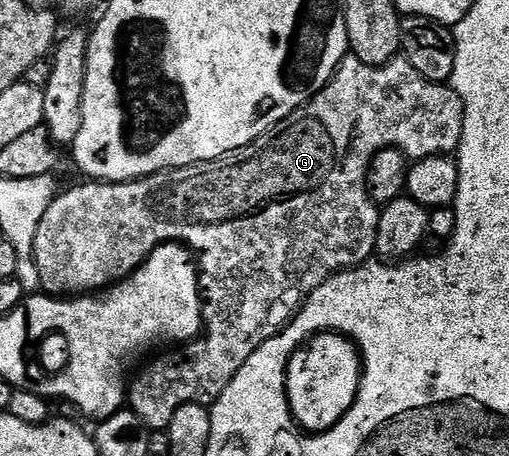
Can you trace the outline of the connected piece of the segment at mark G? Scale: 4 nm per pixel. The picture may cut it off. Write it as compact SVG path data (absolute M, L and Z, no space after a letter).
M347 57L338 65L337 72L333 74L331 81L318 95L313 96L295 113L291 113L286 119L279 121L267 133L263 133L255 142L243 149L232 151L230 155L225 155L221 159L196 163L190 167L177 167L173 171L160 171L157 175L132 179L126 183L85 181L82 187L73 187L70 191L62 190L50 205L49 211L43 213L43 221L39 221L39 233L35 233L33 260L39 269L41 286L54 297L80 297L86 293L97 293L102 289L108 289L114 283L120 283L122 279L137 270L153 250L165 243L179 243L188 247L190 252L195 253L196 262L199 264L203 334L184 344L180 349L170 350L173 351L170 355L158 354L156 356L158 359L154 363L146 362L132 376L127 387L128 410L134 411L150 432L164 432L171 425L171 417L175 417L175 409L179 409L179 405L187 405L188 403L209 405L214 399L218 399L223 393L223 389L227 389L227 385L231 385L235 373L239 373L239 369L243 369L243 365L247 365L247 357L251 357L251 353L255 353L255 349L259 349L259 345L263 345L268 339L275 337L278 331L301 310L309 294L315 289L319 289L319 285L323 285L323 281L327 281L331 276L337 275L341 271L350 271L352 267L360 267L361 264L370 262L374 258L377 250L377 230L381 213L378 204L369 200L365 184L367 169L371 165L371 157L375 157L375 153L379 153L384 147L394 147L396 151L401 151L413 161L426 159L432 155L452 156L461 146L464 120L465 106L452 86L424 79L404 57L392 59L391 62L384 63L382 67L372 67L358 59Z

